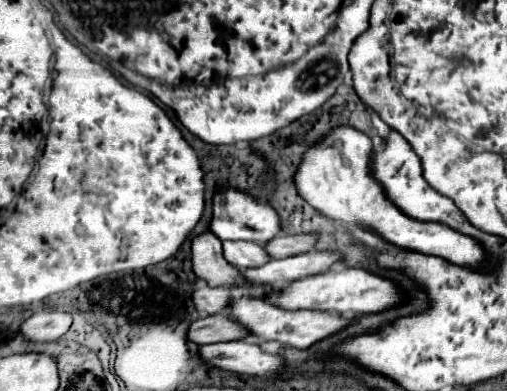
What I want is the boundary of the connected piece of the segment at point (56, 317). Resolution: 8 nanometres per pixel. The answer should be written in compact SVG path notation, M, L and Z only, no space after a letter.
M39 311L21 323L25 341L57 341L71 327L71 315L65 311Z

